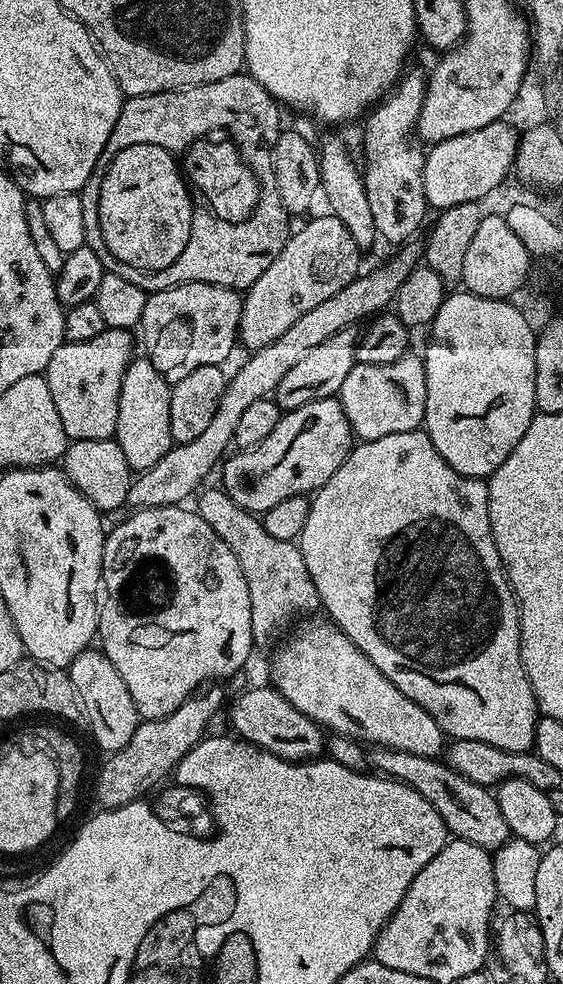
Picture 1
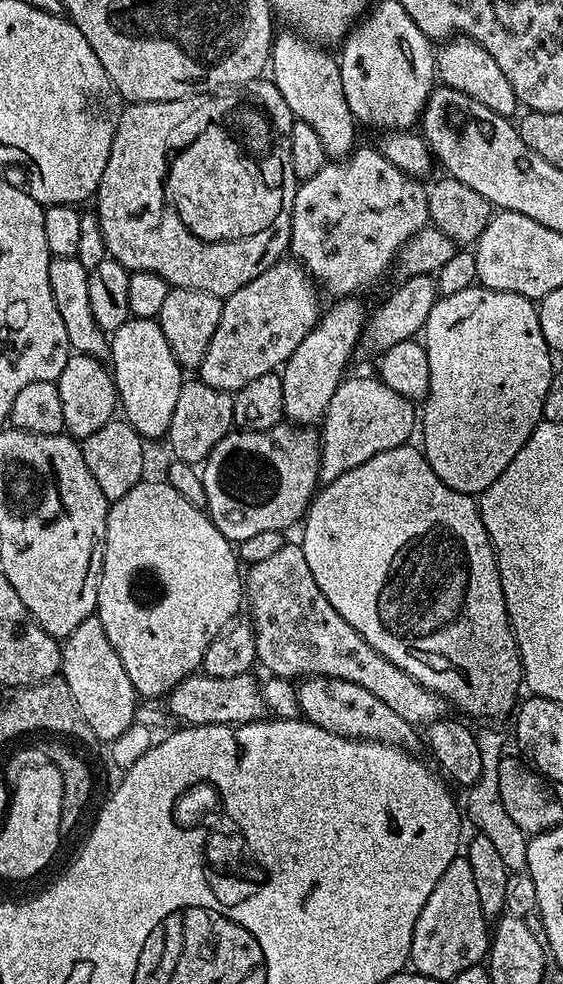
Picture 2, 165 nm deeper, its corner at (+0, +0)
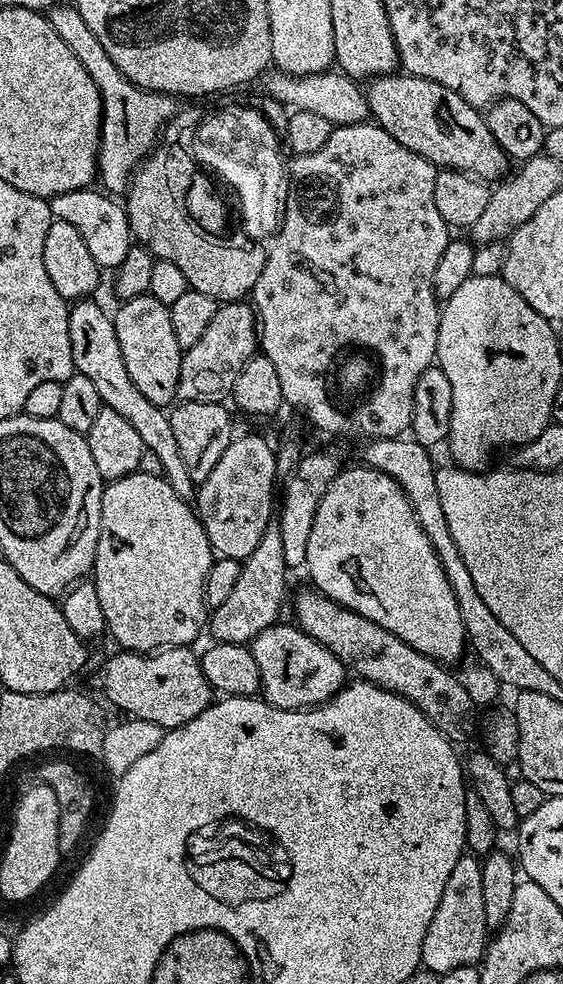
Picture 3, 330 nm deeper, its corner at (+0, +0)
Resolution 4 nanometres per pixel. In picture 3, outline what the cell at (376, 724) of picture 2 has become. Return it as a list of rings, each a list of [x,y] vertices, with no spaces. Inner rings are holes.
[[[277,622],[270,625],[252,639],[250,649],[258,664],[263,699],[287,712],[325,704],[346,683],[346,669],[339,658],[301,631],[295,623]]]

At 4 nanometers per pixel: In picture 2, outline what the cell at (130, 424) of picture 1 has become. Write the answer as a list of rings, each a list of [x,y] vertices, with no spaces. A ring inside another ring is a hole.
[[[128,319],[125,324],[110,336],[110,371],[116,381],[116,395],[123,419],[145,441],[163,441],[170,430],[170,418],[174,418],[174,406],[178,402],[178,394],[182,383],[182,369],[170,350],[170,342],[162,334],[156,320]]]

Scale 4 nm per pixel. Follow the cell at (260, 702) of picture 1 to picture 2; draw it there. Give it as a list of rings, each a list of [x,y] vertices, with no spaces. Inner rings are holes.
[[[249,673],[236,677],[210,677],[193,674],[186,677],[172,692],[168,693],[166,703],[174,715],[188,726],[198,724],[249,724],[265,719],[261,681]]]

